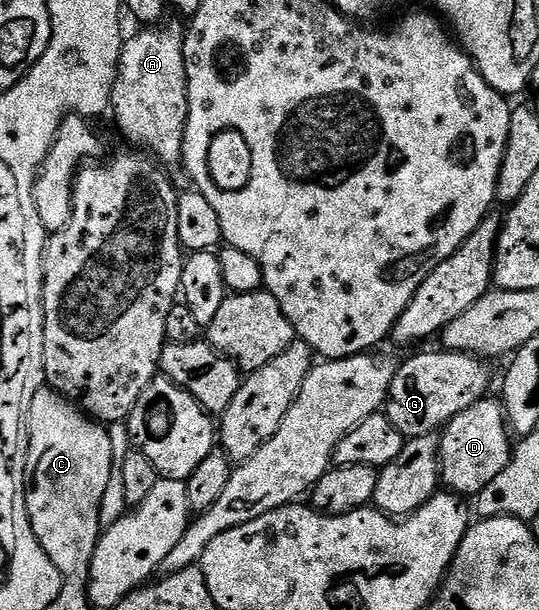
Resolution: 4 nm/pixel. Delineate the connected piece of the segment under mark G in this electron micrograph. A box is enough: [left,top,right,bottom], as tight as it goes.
[383,350,489,438]

